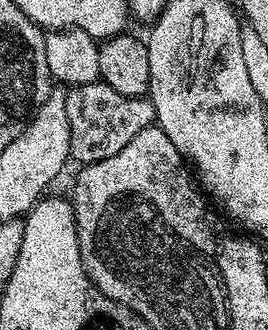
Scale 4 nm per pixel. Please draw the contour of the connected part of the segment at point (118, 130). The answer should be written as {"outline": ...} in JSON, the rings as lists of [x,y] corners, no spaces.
{"outline":[[[100,81],[70,86],[65,91],[65,99],[68,124],[71,125],[69,154],[81,165],[119,153],[135,133],[143,133],[143,129],[154,126],[157,121],[153,103],[148,97],[132,99],[123,93],[115,93],[111,85]]]}

